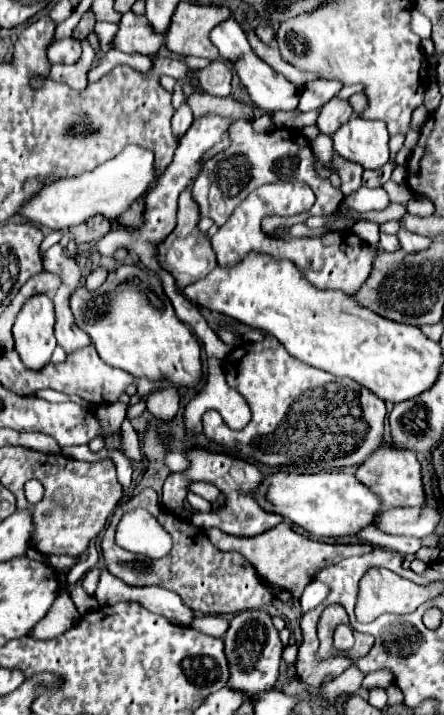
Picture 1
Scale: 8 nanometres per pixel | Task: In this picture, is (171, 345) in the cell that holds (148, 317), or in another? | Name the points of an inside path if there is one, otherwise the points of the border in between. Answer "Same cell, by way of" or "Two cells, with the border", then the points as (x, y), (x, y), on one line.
Same cell, by way of (159, 335)

